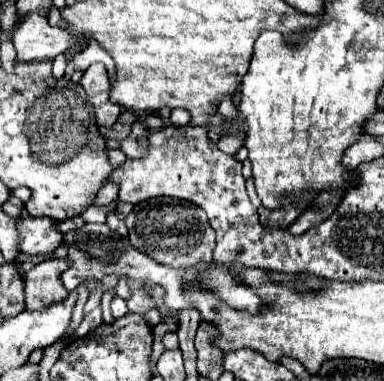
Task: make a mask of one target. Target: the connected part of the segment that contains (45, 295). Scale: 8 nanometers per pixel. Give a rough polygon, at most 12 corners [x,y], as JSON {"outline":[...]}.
{"outline":[[47,259],[25,273],[25,307],[67,299],[67,259]]}

